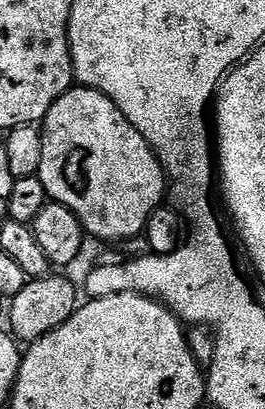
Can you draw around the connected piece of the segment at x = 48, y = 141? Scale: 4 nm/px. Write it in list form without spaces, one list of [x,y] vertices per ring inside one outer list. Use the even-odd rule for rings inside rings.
[[[73,86],[50,106],[40,128],[42,138],[42,166],[38,173],[42,186],[46,186],[49,201],[66,206],[78,218],[85,233],[96,240],[128,240],[145,231],[148,216],[166,200],[164,167],[154,150],[134,130],[134,126],[102,94],[93,88]]]

